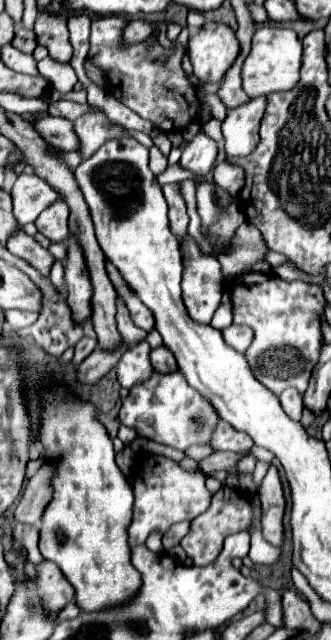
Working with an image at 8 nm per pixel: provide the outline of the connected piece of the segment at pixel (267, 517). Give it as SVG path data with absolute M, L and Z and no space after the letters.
M274 465L268 467L268 473L260 487L262 501L262 533L264 539L280 547L282 545L282 515L284 515L284 493L278 479L278 471Z

